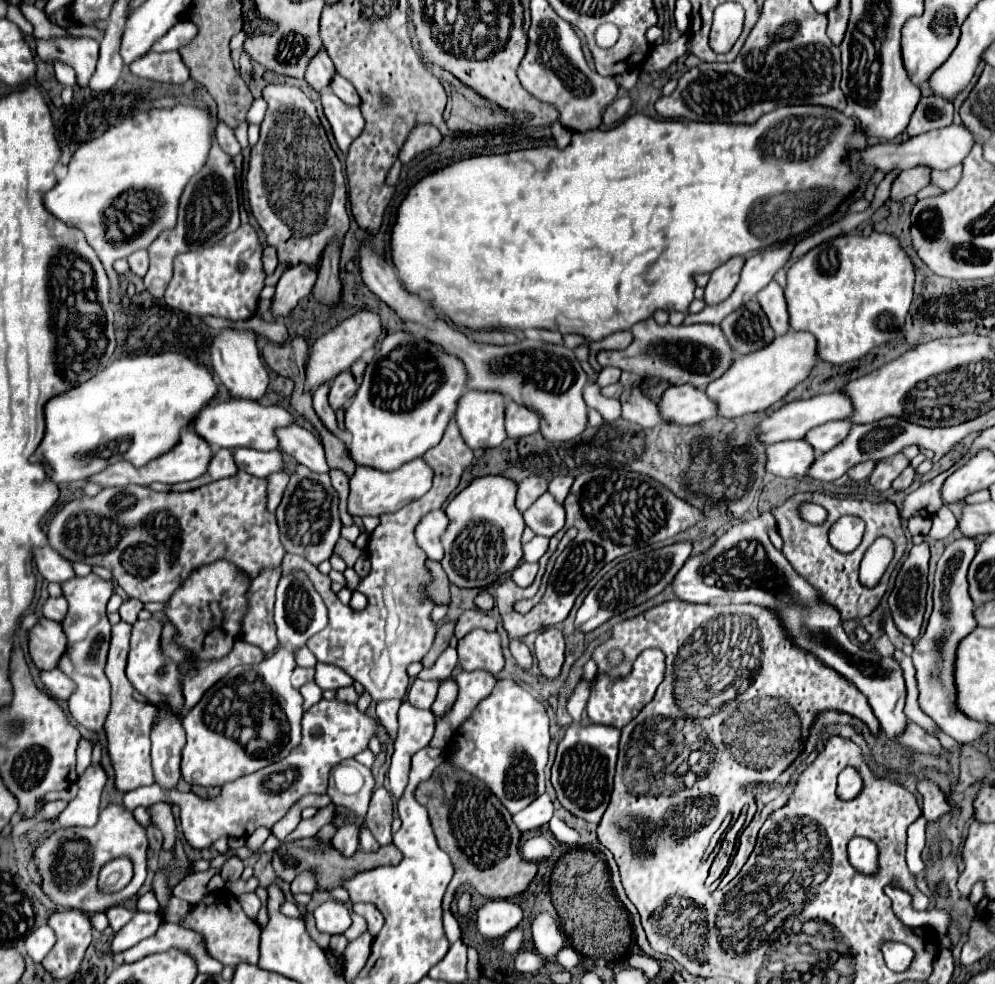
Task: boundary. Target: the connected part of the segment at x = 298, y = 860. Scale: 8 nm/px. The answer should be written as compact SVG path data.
M304 838L304 840L280 844L280 848L274 852L272 868L274 868L278 878L282 878L284 882L292 882L302 870L306 870L310 866L316 866L316 872L318 872L318 892L328 892L330 888L340 886L342 878L350 878L350 876L354 876L358 872L364 872L364 870L370 870L370 868L378 868L378 866L384 866L384 864L400 864L400 860L402 860L402 852L394 844L384 846L384 848L380 848L374 854L358 850L352 858L342 858L336 848L330 848L330 846L324 846L320 842L314 842L312 838Z

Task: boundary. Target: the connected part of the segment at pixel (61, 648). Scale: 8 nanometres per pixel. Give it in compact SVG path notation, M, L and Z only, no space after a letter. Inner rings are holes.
M40 618L40 622L28 632L30 656L38 670L58 668L58 662L66 652L66 644L68 640L62 624L48 618Z

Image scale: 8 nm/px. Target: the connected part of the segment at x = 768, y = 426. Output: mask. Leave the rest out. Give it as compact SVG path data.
M844 392L820 394L820 396L814 396L814 398L808 398L808 400L794 400L794 402L784 404L776 412L772 412L772 416L764 418L758 424L760 440L764 444L774 444L774 442L782 442L782 440L798 440L798 438L804 438L806 432L810 432L812 428L816 428L820 424L826 424L830 420L850 418L852 412L854 412L852 400L848 400L848 396Z

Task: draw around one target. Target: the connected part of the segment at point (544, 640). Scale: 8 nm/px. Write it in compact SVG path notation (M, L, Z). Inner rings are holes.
M546 628L538 634L534 643L534 654L544 676L554 678L564 662L564 636L556 628Z

